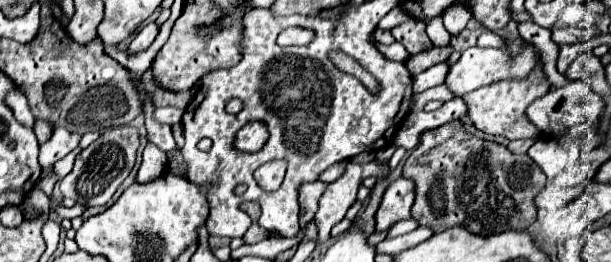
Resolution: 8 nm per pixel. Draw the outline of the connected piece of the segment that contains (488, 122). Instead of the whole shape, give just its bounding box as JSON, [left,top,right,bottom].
[462,63,550,139]

